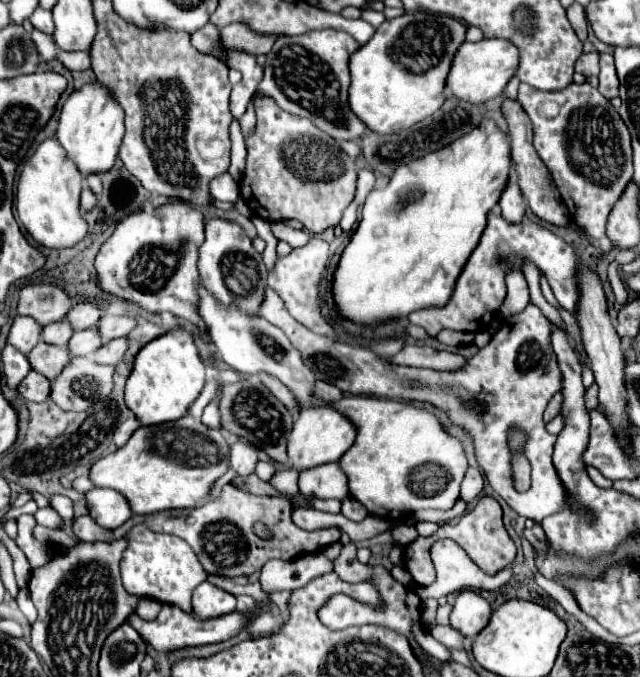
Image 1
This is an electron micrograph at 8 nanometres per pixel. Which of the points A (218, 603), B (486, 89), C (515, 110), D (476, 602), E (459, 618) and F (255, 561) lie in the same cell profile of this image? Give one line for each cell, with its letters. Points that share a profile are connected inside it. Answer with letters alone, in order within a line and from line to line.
A
B
C
D E
F

